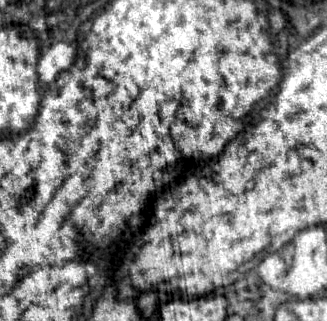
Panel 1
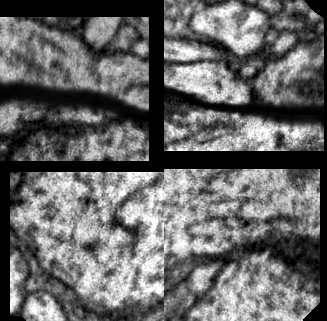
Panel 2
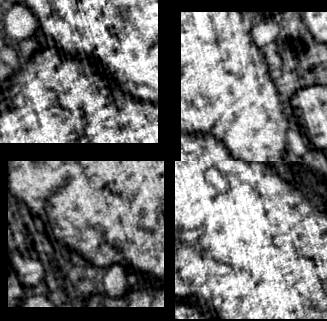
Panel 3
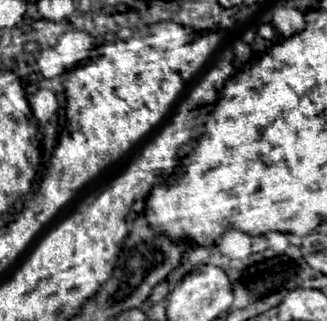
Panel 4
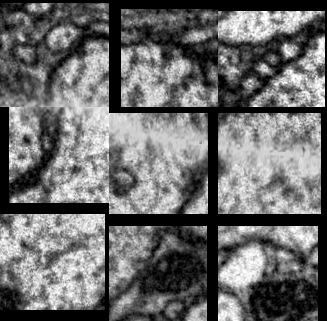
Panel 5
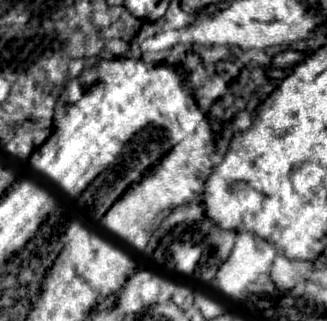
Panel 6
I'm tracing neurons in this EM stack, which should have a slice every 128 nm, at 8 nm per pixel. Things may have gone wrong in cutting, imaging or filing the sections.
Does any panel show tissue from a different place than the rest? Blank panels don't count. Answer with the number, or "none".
none

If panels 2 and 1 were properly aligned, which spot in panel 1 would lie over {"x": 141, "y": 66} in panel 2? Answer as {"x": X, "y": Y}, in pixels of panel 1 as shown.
{"x": 249, "y": 256}

